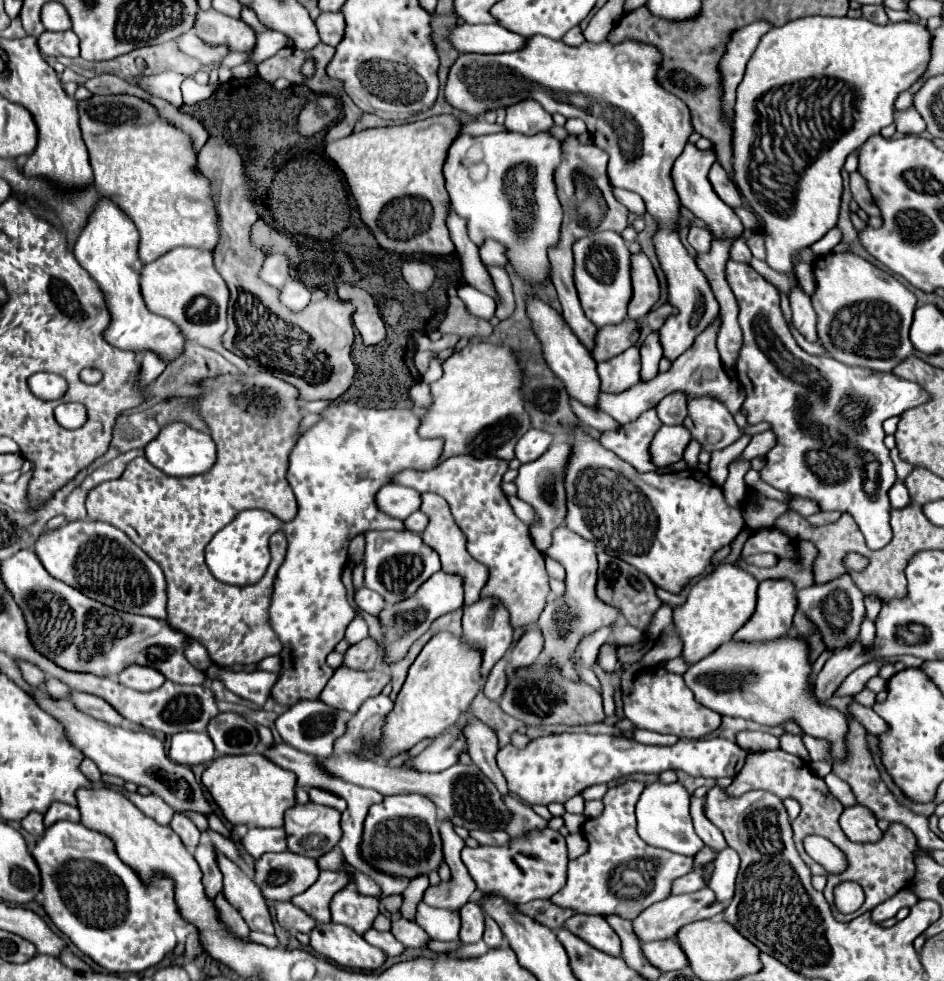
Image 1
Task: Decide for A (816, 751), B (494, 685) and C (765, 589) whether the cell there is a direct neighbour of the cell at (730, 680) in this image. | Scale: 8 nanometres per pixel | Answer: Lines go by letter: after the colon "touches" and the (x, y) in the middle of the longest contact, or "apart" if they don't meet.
A: touches (824, 742)
B: apart
C: touches (761, 639)

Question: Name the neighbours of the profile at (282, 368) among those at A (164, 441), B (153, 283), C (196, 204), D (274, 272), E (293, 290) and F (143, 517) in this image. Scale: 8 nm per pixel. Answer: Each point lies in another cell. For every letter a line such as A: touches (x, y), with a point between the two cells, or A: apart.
A: apart
B: touches (228, 299)
C: touches (192, 146)
D: touches (262, 279)
E: touches (286, 305)
F: touches (282, 380)

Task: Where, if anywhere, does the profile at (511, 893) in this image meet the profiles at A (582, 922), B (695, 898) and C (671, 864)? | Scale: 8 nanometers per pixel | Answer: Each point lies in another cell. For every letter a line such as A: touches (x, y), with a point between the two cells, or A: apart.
A: apart
B: apart
C: touches (565, 882)

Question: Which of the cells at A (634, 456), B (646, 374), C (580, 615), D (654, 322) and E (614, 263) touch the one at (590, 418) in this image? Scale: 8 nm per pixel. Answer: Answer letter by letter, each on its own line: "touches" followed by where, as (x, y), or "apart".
A: touches (613, 431)
B: apart
C: apart
D: apart
E: apart

